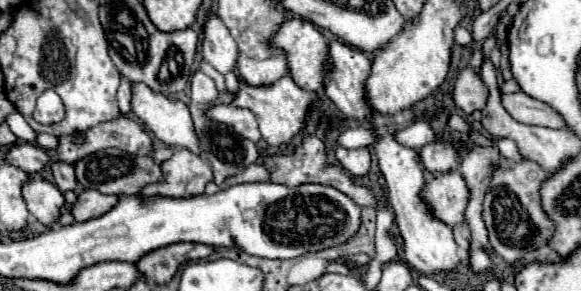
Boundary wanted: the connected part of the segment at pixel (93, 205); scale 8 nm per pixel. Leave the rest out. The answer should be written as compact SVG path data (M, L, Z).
M84 190L78 194L76 202L72 204L72 216L74 222L86 222L90 218L102 216L116 204L118 196L106 196L98 190Z

